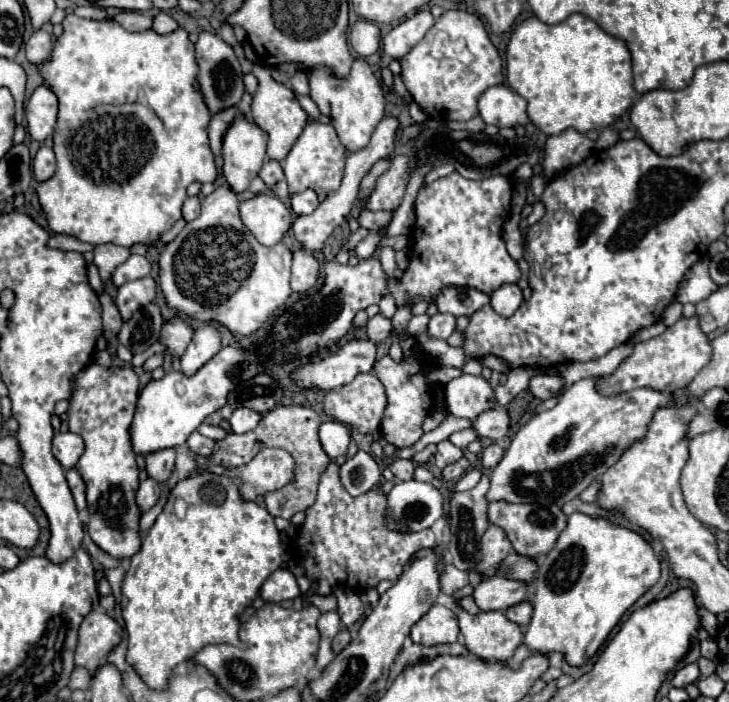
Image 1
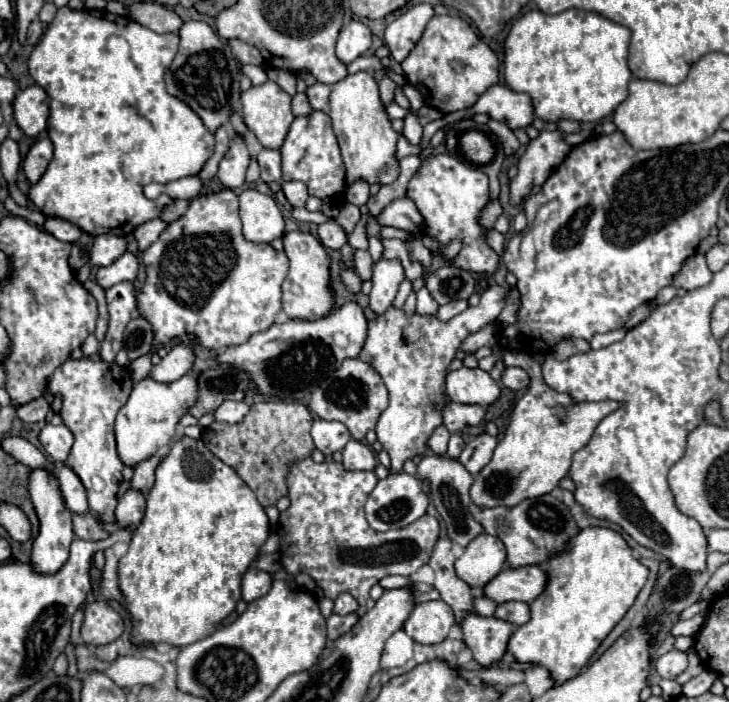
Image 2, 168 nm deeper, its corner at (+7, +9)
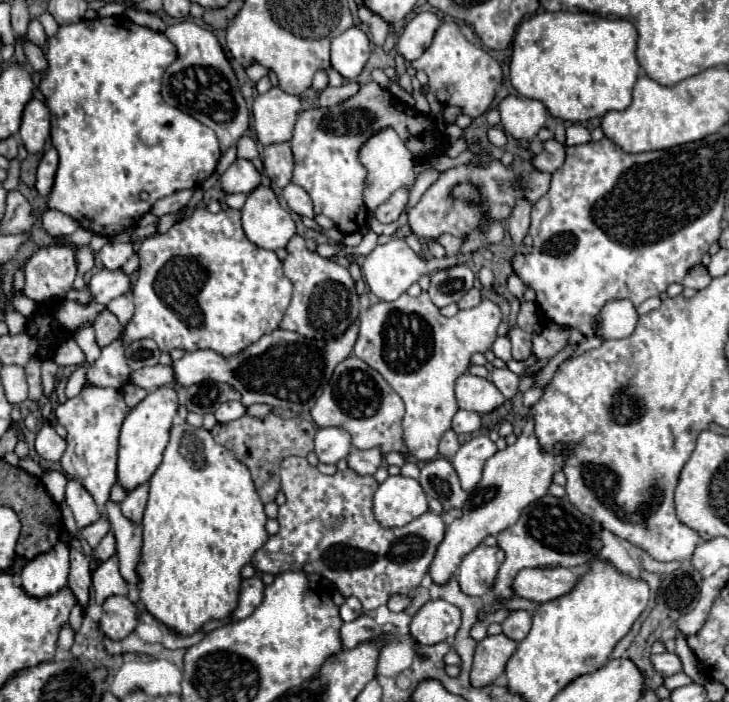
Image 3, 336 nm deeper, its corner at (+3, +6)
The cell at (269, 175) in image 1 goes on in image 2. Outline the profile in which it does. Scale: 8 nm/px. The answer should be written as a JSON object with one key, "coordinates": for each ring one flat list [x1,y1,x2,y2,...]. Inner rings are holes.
{"coordinates":[[264,148,264,150,258,154,256,160,258,160,258,164,260,164,262,180,264,180,264,182,280,180,282,172,280,172,280,152,278,152,278,150,268,150,268,148]]}

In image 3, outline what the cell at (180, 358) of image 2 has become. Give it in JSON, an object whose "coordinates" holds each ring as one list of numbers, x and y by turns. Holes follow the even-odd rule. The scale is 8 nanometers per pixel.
{"coordinates":[[154,365,154,367,146,367,146,369,138,369,130,373,130,383,146,391,152,391,164,385,172,385,172,381,174,377,172,377,170,365]]}

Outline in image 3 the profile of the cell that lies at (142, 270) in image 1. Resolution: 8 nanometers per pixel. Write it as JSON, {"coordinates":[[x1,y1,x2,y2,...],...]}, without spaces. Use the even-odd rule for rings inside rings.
{"coordinates":[[102,269,88,283,92,303,104,303,104,305,108,305,114,297,124,295,128,289,130,289,130,277,120,269,118,271]]}

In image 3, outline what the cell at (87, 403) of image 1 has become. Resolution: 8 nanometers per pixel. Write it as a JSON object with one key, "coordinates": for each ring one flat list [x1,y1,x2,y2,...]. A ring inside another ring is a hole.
{"coordinates":[[84,387,80,391,80,395,76,395,74,399,68,399,66,403,58,405,56,407,56,419,60,425,64,425,64,429,68,431,66,435,66,451,60,459,60,465,62,465,62,471,80,481,88,493,94,497,94,501,98,505,104,505,108,499,110,499,110,489,112,485,116,483,116,453,118,453,118,435,120,435,120,427,122,427,122,421,124,417,128,415,128,407,124,403,124,397,122,397,122,391,118,389,112,389,112,387]]}

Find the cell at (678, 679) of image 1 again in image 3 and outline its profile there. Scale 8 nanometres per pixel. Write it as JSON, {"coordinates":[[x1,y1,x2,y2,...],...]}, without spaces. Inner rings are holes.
{"coordinates":[[676,653,650,655,650,661,652,661,652,667,654,667,662,677,668,677,668,675,674,675,674,673,680,673,680,671,682,671,682,663,680,663,680,659,678,659]]}

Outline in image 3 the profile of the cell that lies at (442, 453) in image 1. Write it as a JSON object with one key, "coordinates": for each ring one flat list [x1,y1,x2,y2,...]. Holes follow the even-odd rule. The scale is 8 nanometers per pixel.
{"coordinates":[[450,429,450,431,446,431,444,433,444,437,440,439,440,455,442,457,446,457,446,459,452,459,454,457,454,453,458,451,458,447,460,447,460,443,458,443,458,437,456,437,456,433]]}

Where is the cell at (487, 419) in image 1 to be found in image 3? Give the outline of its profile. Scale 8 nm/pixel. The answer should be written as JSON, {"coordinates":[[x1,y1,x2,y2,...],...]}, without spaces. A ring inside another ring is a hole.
{"coordinates":[[458,411,452,419,452,429,456,433,474,433,480,429,480,415,474,411]]}

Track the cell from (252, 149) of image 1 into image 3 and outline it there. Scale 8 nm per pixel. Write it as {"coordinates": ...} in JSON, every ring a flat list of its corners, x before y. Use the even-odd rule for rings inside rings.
{"coordinates":[[236,159,232,167,220,177,224,193,250,193,260,185,260,173,246,159]]}

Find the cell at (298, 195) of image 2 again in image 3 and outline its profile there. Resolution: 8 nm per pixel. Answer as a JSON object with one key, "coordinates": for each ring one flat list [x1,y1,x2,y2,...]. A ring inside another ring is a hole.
{"coordinates":[[294,183,286,185,286,189,284,189,284,199,286,199,290,211,298,213,300,217,310,217,310,219,314,217,312,199,310,199,310,195,308,195,300,185,294,185]]}

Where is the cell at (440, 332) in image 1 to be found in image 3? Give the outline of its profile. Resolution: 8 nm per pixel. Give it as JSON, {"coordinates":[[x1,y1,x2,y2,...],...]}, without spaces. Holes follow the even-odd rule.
{"coordinates":[[470,289,470,293,466,293,466,297,462,297,462,301,458,303,460,309,470,309,474,305,478,305,482,301,482,291,480,289]]}

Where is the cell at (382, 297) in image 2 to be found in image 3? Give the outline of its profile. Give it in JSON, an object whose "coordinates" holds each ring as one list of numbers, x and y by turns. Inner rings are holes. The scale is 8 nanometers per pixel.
{"coordinates":[[402,237,398,239,392,239,384,245,378,245,366,259,364,259,364,265,362,265,362,275,364,275,364,281,368,283,370,291,380,299,380,301,394,301,398,299,402,293,406,293,406,289,412,285,412,283,418,283,418,279,422,275,430,275,432,271,447,269,457,264,466,263,472,258,473,253,463,254,458,253,456,255,444,258,431,258,424,259,420,257,416,251,412,251,406,241]]}

